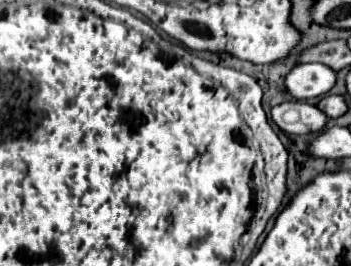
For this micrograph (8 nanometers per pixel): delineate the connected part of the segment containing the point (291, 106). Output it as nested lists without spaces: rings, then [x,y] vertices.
[[[301,100],[283,102],[275,106],[271,110],[271,116],[275,124],[289,134],[317,134],[325,130],[329,122],[329,116],[323,110]]]

